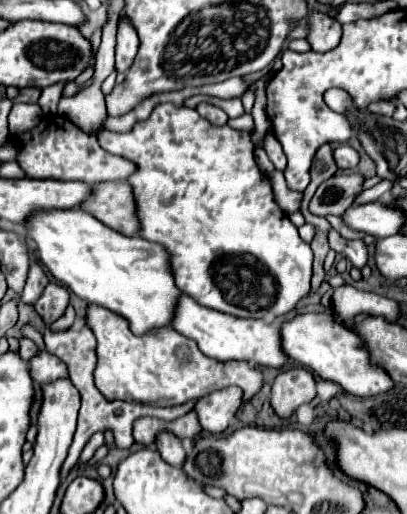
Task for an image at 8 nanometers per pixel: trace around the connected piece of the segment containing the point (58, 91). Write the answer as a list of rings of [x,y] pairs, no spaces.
[[[56,82],[56,84],[46,86],[42,90],[42,96],[40,96],[38,104],[40,104],[40,108],[42,108],[44,114],[54,114],[56,112],[56,106],[58,106],[58,100],[62,98],[64,86],[66,86],[66,82]]]

